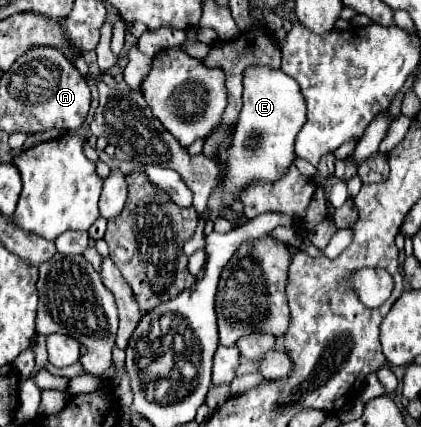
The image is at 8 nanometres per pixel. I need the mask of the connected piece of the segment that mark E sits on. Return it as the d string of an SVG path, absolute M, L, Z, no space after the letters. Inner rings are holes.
M256 66L246 70L244 78L244 106L240 112L240 118L234 128L232 142L226 150L228 164L220 166L222 168L222 180L218 186L212 190L208 198L208 208L200 214L198 228L202 228L202 220L214 220L230 208L244 186L250 182L276 182L282 178L296 154L294 154L294 138L298 130L306 122L306 100L302 98L300 86L294 78L284 74L282 70L272 70L264 66ZM258 138L258 142L254 142Z

